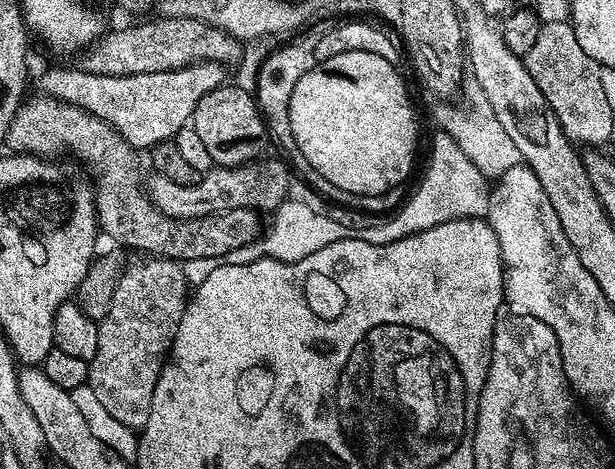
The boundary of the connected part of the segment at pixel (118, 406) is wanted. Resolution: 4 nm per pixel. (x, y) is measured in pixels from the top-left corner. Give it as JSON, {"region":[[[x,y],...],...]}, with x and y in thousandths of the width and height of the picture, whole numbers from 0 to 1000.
{"region":[[[231,552],[226,563],[213,561],[192,595],[179,659],[159,695],[156,755],[143,770],[143,817],[163,849],[163,866],[189,900],[220,917],[229,917],[247,883],[247,840],[254,840],[254,814],[283,740],[306,638],[302,582],[291,557]]]}

